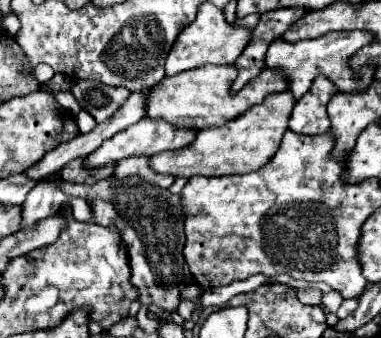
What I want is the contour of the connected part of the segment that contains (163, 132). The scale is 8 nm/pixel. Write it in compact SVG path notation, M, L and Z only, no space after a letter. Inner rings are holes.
M144 117L142 121L138 121L136 125L130 125L128 129L116 133L112 139L104 141L102 147L98 147L94 153L90 153L84 161L86 167L104 167L106 163L112 163L112 161L120 161L120 159L126 159L126 153L138 153L138 155L146 155L146 157L152 157L156 153L162 153L162 151L168 151L168 149L182 149L186 147L188 143L192 143L196 139L196 133L198 129L188 129L188 127L174 127L166 121L152 121L148 117Z

